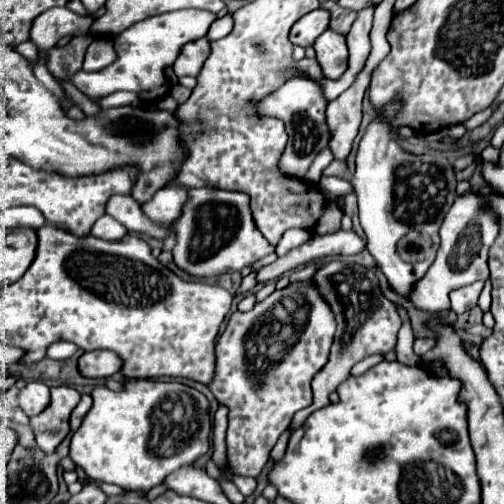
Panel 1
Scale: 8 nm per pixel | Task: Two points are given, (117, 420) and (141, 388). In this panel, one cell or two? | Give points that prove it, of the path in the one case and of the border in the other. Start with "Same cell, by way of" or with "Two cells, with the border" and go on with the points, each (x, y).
Same cell, by way of (125, 404)

